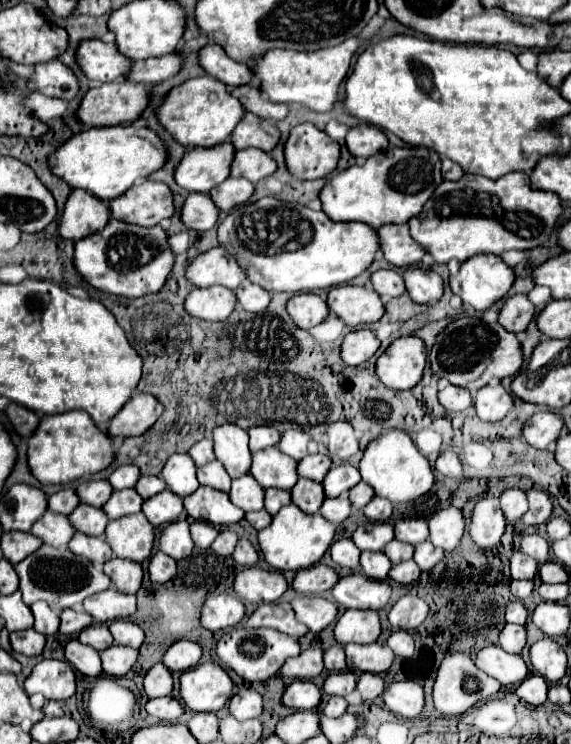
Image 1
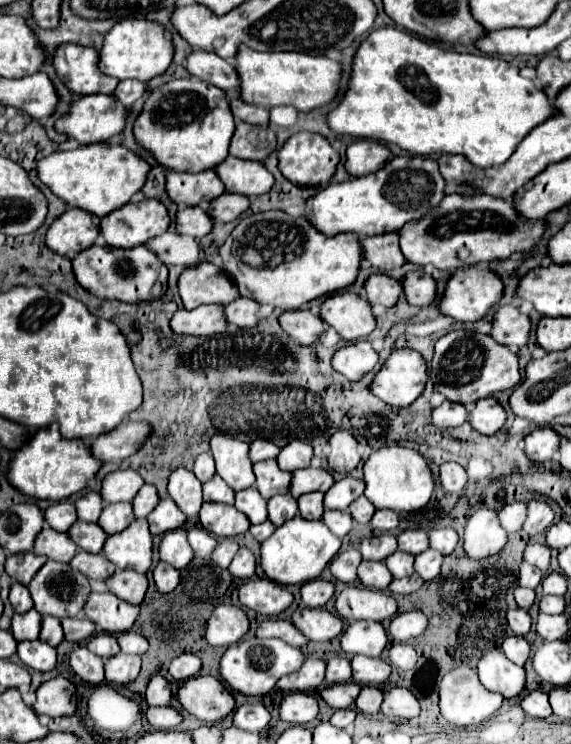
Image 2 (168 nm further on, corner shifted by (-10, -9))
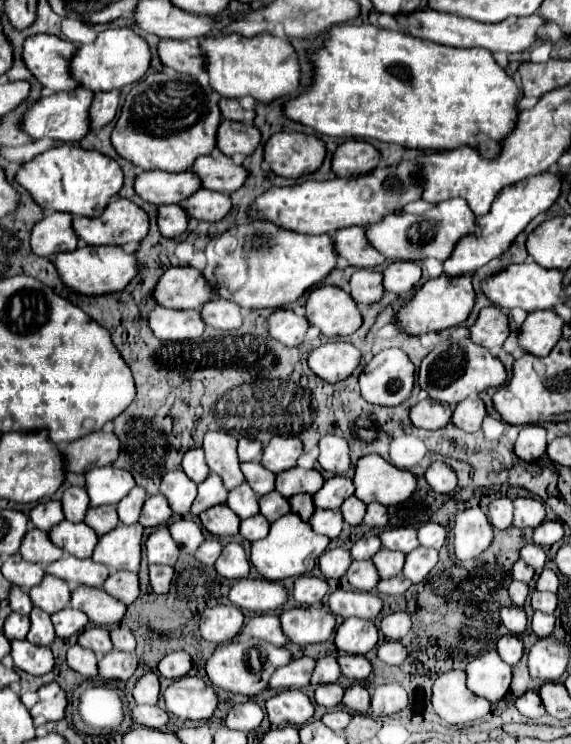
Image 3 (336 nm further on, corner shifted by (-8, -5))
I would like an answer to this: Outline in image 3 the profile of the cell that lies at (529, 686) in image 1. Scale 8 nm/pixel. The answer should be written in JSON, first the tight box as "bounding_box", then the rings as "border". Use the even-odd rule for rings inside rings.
{"bounding_box":[516,692,544,718],"border":[[[526,692],[524,696],[520,696],[518,700],[516,700],[516,708],[520,710],[520,714],[522,716],[526,716],[526,718],[540,718],[540,716],[544,716],[544,704],[540,702],[540,696],[538,696],[538,692]]]}

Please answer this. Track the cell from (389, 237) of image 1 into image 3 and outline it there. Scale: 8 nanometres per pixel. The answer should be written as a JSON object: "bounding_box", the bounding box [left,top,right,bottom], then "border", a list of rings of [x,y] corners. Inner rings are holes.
{"bounding_box":[332,226,386,268],"border":[[[360,226],[336,230],[332,238],[338,256],[346,258],[356,268],[376,268],[386,262],[386,258],[368,242],[366,230]]]}

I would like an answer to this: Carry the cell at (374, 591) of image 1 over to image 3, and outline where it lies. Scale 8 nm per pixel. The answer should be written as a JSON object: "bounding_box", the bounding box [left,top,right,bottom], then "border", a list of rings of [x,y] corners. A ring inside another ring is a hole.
{"bounding_box":[328,588,384,620],"border":[[[342,588],[330,594],[328,604],[336,616],[342,618],[356,616],[364,620],[374,620],[384,608],[384,600],[376,592],[358,592],[358,590],[342,590]]]}

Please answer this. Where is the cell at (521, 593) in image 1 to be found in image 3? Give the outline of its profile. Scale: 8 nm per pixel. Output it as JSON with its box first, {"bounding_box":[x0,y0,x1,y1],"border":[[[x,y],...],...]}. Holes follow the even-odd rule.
{"bounding_box":[508,582,528,606],"border":[[[512,582],[508,592],[510,592],[510,598],[516,606],[524,606],[524,602],[528,598],[528,584],[526,582]]]}

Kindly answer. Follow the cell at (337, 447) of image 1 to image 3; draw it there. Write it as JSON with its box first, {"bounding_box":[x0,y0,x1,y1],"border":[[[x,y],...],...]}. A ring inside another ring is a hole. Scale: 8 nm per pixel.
{"bounding_box":[318,434,350,474],"border":[[[328,434],[320,440],[320,456],[318,462],[324,470],[342,474],[350,468],[350,448],[348,442],[340,436]]]}

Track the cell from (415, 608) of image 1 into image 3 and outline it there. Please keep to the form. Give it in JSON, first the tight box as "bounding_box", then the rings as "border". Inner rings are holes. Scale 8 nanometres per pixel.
{"bounding_box":[380,612,412,640],"border":[[[394,612],[382,618],[380,622],[380,632],[388,638],[388,640],[402,640],[412,628],[412,620],[408,612]]]}

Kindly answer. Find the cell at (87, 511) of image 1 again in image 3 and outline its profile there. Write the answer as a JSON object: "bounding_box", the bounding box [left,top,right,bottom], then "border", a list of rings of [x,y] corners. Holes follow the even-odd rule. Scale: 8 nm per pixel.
{"bounding_box":[50,520,98,558],"border":[[[64,520],[50,530],[50,538],[56,546],[60,546],[62,550],[66,550],[76,558],[90,558],[98,544],[96,532],[84,522],[72,524]]]}

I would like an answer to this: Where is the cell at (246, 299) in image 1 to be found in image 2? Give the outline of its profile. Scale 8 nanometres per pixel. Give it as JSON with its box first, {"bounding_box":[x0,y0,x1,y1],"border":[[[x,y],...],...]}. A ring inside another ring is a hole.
{"bounding_box":[224,298,258,328],"border":[[[236,298],[234,302],[224,306],[226,322],[240,328],[252,328],[258,322],[256,310],[258,310],[258,302],[252,302],[250,298]]]}

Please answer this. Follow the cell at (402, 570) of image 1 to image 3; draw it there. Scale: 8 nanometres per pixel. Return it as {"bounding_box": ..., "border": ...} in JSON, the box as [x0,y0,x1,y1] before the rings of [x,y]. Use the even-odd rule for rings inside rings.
{"bounding_box":[376,574,412,596],"border":[[[402,574],[394,576],[394,578],[388,578],[388,580],[380,580],[376,590],[380,594],[392,594],[392,596],[398,596],[398,594],[404,594],[408,588],[412,586],[412,582],[408,582],[408,578],[404,578]]]}

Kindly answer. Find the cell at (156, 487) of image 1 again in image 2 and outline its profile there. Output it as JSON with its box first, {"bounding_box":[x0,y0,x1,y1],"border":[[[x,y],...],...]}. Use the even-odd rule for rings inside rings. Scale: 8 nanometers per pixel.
{"bounding_box":[132,484,158,518],"border":[[[144,484],[142,488],[140,488],[140,492],[134,496],[134,500],[132,500],[132,508],[134,508],[134,516],[136,518],[146,518],[152,510],[154,510],[154,506],[158,504],[158,492],[156,492],[156,488],[154,486],[148,486],[148,484]]]}

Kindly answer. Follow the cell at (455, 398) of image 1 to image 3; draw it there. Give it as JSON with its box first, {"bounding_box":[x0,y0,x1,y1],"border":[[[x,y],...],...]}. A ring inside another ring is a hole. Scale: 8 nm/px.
{"bounding_box":[410,398,452,430],"border":[[[432,398],[418,402],[416,406],[412,406],[410,410],[410,420],[414,426],[418,428],[426,428],[426,430],[442,430],[450,424],[452,420],[452,406],[446,402],[436,402]]]}

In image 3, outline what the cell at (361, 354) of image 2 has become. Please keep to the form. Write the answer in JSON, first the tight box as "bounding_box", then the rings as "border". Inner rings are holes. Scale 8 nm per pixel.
{"bounding_box":[308,342,360,382],"border":[[[328,342],[310,352],[308,366],[328,382],[346,380],[360,366],[360,350],[352,342]]]}

